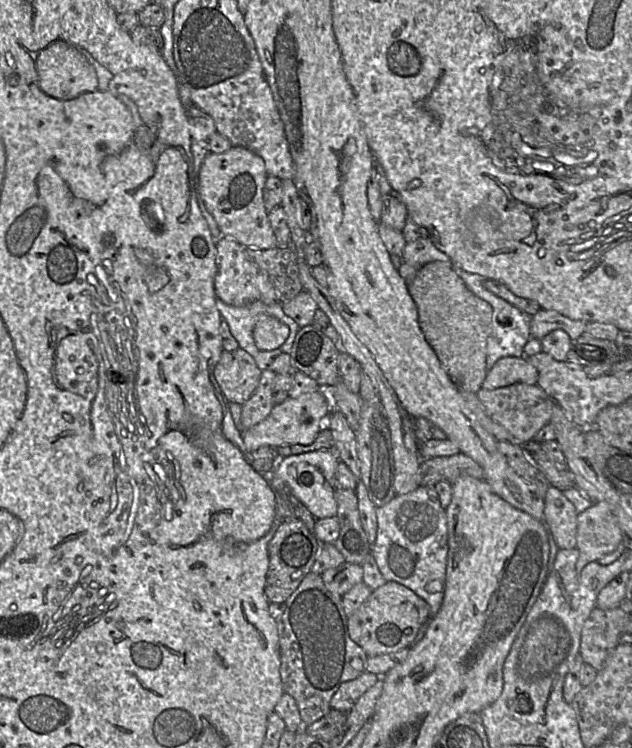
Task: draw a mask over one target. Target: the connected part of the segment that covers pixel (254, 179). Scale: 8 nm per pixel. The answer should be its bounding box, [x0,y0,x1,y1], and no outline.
[197,146,278,248]

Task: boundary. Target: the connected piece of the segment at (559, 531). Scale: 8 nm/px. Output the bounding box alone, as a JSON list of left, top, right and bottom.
[543,486,578,547]

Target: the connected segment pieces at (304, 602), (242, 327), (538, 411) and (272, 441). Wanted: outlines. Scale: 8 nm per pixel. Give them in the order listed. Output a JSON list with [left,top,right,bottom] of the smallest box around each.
[[277,573,365,728],[216,300,299,356],[476,383,558,443],[241,391,332,451]]

